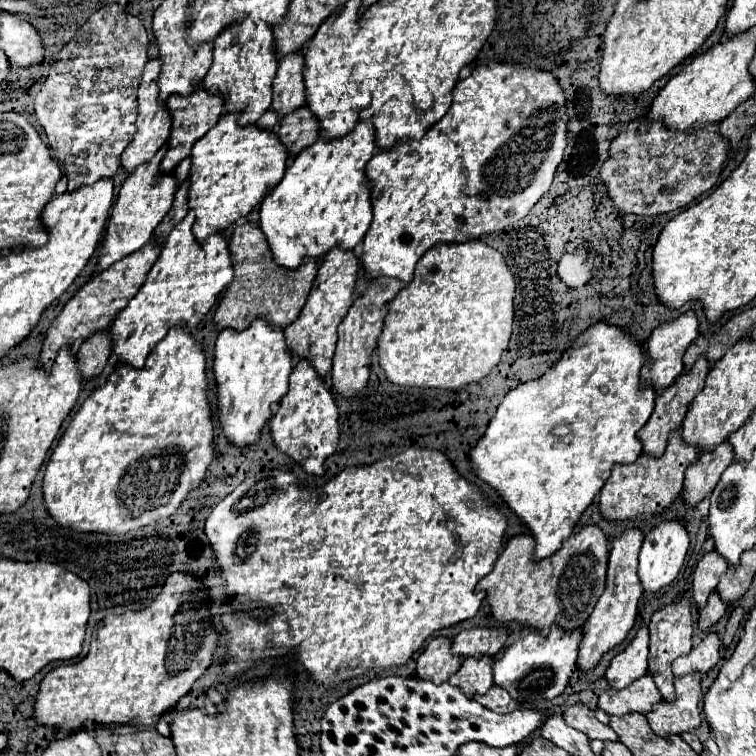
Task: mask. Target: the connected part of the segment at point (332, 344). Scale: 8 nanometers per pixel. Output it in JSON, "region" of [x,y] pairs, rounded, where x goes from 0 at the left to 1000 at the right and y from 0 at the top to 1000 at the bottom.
{"region":[[[439,329],[423,351],[426,353],[421,356],[421,366],[415,369],[413,385],[407,390],[407,398],[397,419],[376,435],[376,446],[378,446],[381,467],[386,472],[405,475],[418,488],[418,493],[429,501],[439,491],[439,470],[447,451],[447,430],[458,419],[468,398],[466,388],[468,388],[468,374],[471,374],[471,361],[476,348],[466,332]]]}

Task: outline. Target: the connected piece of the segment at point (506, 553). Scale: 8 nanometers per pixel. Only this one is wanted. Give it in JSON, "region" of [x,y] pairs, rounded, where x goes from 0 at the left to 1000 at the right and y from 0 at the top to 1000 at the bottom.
{"region":[[[788,694],[770,697],[746,716],[741,729],[714,745],[704,739],[704,729],[704,708],[677,710],[656,739],[651,758],[630,774],[632,782],[643,784],[651,816],[661,824],[685,821],[693,829],[712,832],[717,840],[725,840],[728,827],[738,827],[743,835],[767,832],[778,821],[802,774],[804,716],[796,700]]]}

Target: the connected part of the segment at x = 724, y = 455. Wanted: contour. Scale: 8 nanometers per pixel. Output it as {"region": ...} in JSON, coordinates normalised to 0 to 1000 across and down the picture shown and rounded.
{"region":[[[963,586],[950,589],[942,599],[929,599],[918,615],[907,620],[902,660],[907,668],[921,671],[937,652],[944,649],[958,620],[971,610]]]}

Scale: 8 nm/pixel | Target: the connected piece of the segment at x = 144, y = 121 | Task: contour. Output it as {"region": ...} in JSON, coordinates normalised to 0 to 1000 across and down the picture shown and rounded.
{"region":[[[201,78],[193,83],[190,99],[188,99],[188,110],[183,115],[183,155],[180,155],[180,176],[175,189],[164,197],[161,202],[161,221],[175,229],[183,218],[198,213],[206,200],[222,187],[222,176],[225,176],[225,165],[228,157],[222,155],[222,144],[220,139],[214,139],[209,134],[209,97],[212,97],[212,78]]]}

